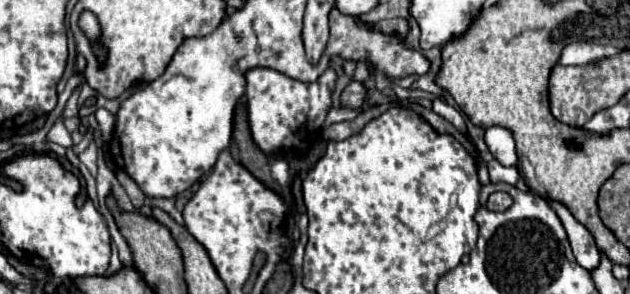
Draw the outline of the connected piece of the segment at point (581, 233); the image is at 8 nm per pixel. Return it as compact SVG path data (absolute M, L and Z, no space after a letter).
M551 200L551 206L555 206L555 212L559 214L563 226L567 230L567 236L569 236L575 260L579 262L579 266L583 266L585 270L593 272L599 266L599 262L601 262L601 252L595 246L595 240L591 238L589 230L581 222L577 222L573 218L573 214L563 204Z

